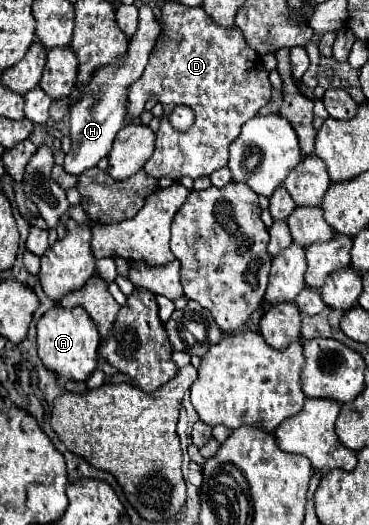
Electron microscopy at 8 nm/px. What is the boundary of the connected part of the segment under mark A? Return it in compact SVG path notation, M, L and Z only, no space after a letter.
M56 303L50 311L46 311L40 317L36 329L38 329L38 355L50 371L54 371L58 377L74 379L74 381L86 381L90 377L98 361L96 351L98 351L100 335L94 321L86 315L82 307L66 309Z

